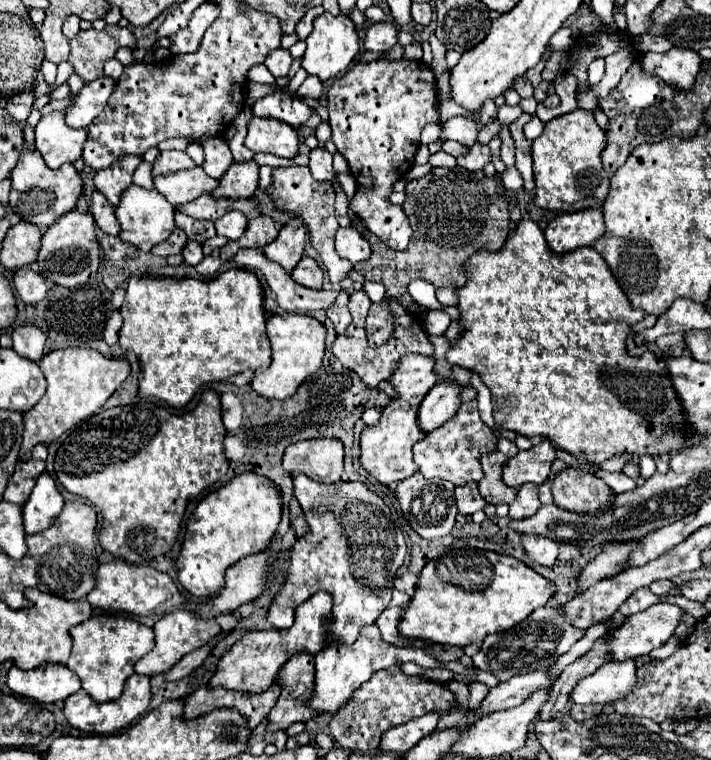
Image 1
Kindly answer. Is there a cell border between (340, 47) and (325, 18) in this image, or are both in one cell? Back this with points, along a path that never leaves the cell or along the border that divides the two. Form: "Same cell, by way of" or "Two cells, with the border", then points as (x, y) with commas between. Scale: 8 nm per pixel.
Same cell, by way of (332, 32)

